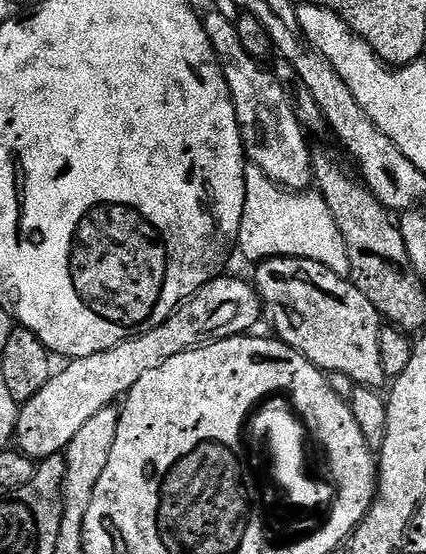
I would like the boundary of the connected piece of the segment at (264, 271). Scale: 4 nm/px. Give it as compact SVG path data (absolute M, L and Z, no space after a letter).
M275 257L261 260L257 267L252 282L262 299L263 312L274 318L277 338L302 352L320 368L348 373L358 385L378 385L382 379L382 339L378 334L384 328L384 320L355 283L311 259Z

